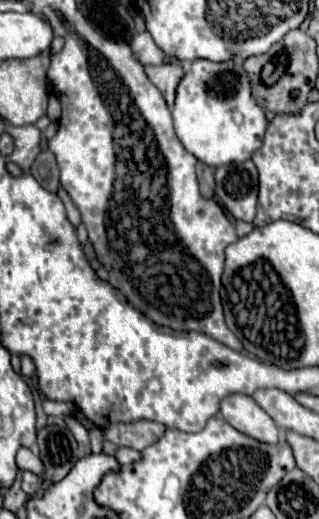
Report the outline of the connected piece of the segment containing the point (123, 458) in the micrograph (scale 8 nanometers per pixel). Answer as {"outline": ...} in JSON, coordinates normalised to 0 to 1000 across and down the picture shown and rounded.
{"outline":[[[373,863],[373,867],[361,871],[361,886],[367,886],[373,894],[411,894],[411,890],[436,886],[436,871],[429,871],[429,867],[411,867],[411,863]]]}

